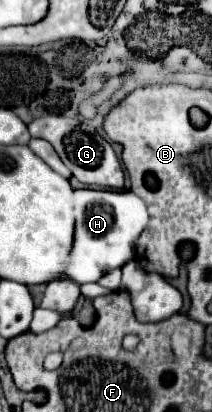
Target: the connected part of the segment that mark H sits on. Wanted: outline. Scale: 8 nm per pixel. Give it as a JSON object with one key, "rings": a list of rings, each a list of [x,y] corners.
{"rings":[[[76,190],[76,236],[74,250],[66,268],[66,274],[78,282],[98,282],[106,272],[122,268],[134,258],[134,244],[148,224],[148,208],[134,192],[110,192],[110,190]]]}

